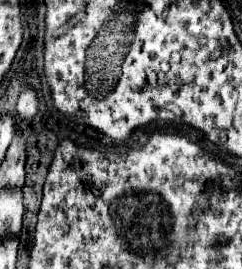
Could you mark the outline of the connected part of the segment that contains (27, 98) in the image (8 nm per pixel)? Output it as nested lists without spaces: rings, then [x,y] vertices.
[[[25,89],[17,101],[17,115],[21,121],[33,121],[37,115],[37,97],[33,89]]]

